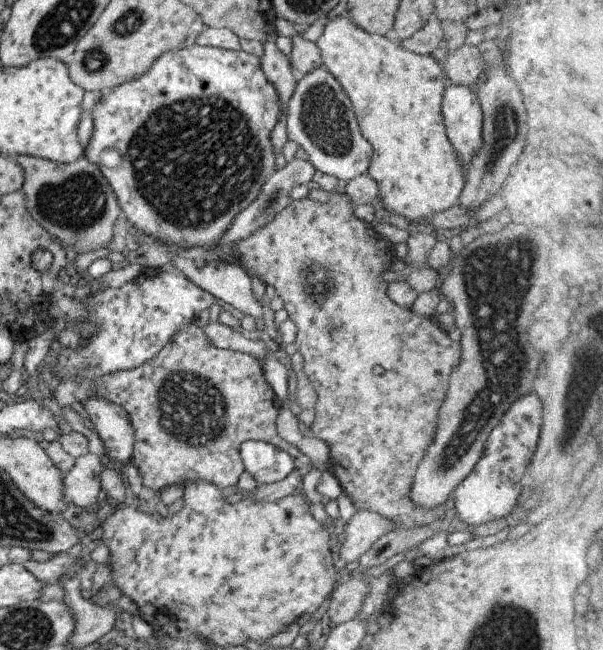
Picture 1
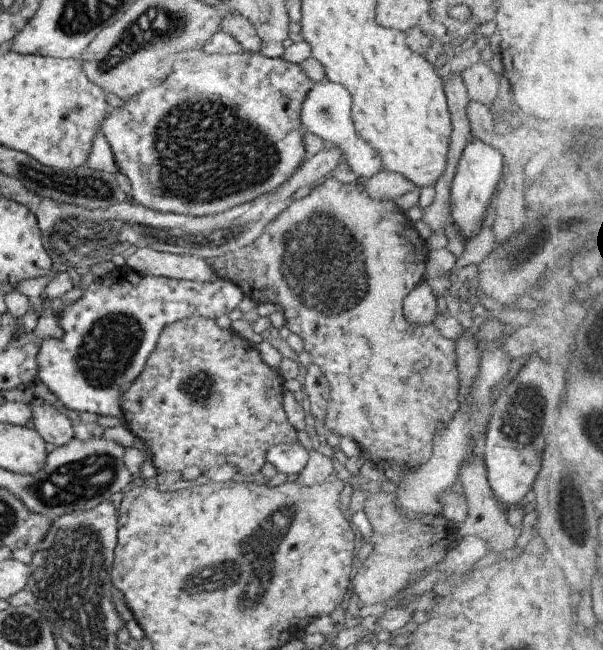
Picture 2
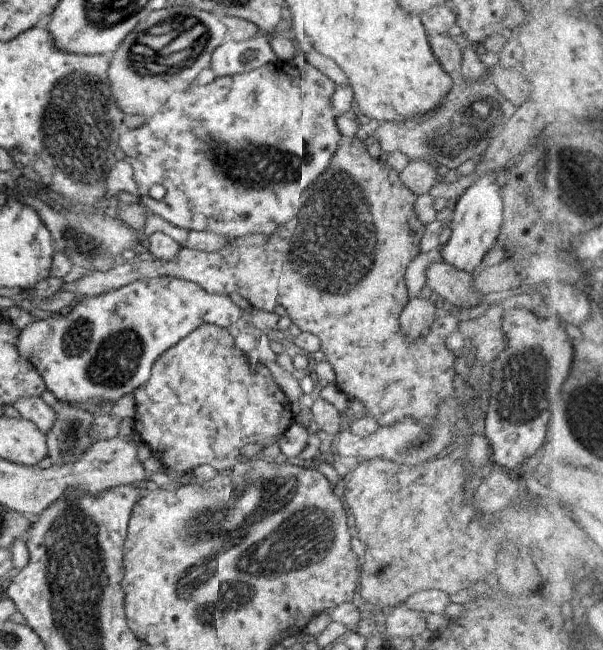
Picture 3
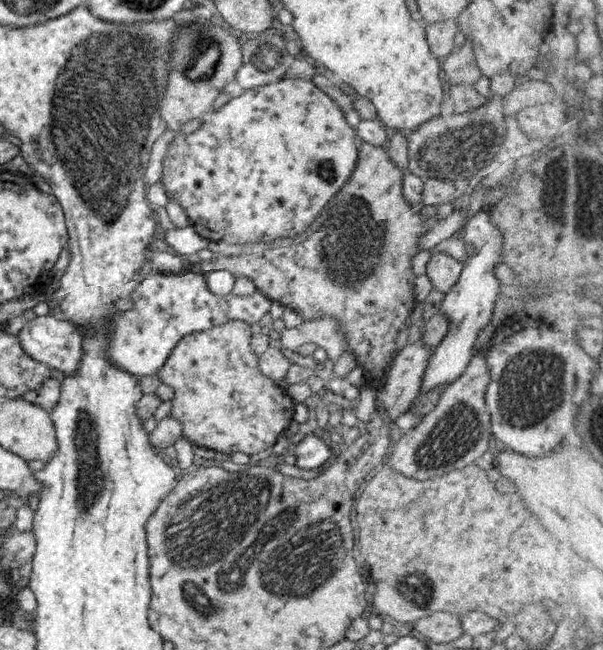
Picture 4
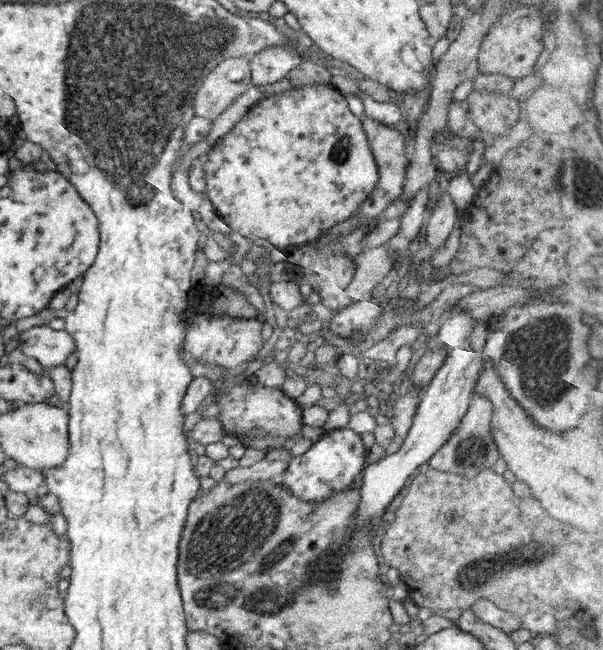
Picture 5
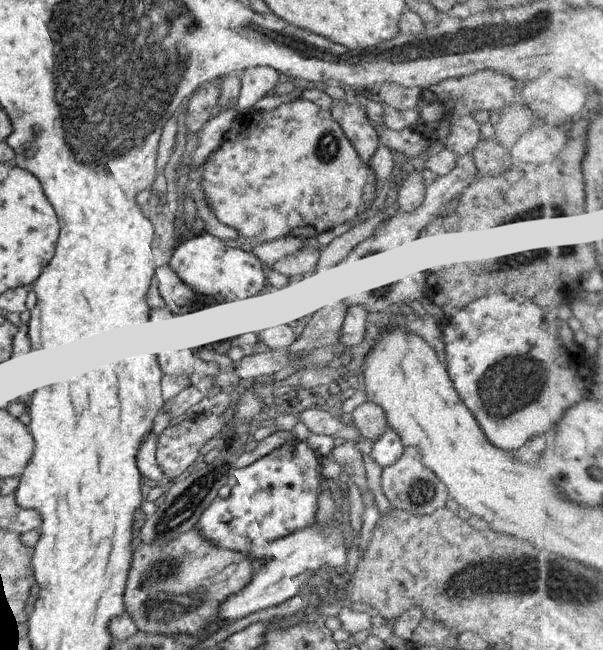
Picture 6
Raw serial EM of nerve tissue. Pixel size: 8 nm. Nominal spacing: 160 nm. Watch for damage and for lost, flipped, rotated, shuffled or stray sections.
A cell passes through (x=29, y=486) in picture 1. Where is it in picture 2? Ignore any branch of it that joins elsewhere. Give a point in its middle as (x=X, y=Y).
(x=20, y=450)

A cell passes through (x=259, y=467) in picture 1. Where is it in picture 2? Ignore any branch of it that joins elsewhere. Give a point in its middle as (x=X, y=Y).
(x=289, y=459)

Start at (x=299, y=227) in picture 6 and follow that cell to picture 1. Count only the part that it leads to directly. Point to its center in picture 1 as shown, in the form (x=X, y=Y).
(x=186, y=147)

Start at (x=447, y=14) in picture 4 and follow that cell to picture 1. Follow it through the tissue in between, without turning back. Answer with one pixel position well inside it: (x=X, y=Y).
(x=373, y=1)

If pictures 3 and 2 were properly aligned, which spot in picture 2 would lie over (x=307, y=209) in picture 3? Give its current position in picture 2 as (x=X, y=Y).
(x=306, y=218)

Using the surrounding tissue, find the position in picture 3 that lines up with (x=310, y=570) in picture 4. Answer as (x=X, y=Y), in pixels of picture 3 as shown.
(x=294, y=554)

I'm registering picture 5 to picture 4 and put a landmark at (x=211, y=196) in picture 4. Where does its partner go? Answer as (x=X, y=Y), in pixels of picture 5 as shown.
(x=223, y=189)

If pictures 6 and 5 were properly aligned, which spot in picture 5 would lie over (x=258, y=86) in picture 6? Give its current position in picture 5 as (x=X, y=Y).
(x=274, y=87)

